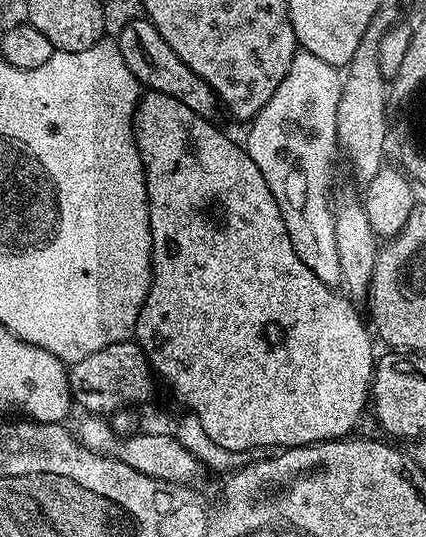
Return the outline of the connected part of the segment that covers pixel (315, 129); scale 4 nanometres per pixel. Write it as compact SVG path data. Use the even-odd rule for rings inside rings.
M300 49L293 56L293 64L289 68L285 80L281 80L281 84L277 84L277 92L273 92L273 96L269 96L269 104L265 104L265 108L261 108L261 112L250 123L251 131L247 134L247 142L245 141L247 154L253 160L253 164L257 164L257 168L261 168L261 176L265 176L265 184L269 184L269 192L273 192L273 196L277 200L277 208L281 208L281 216L285 220L285 228L289 232L289 240L293 244L297 256L301 256L305 268L309 268L309 272L313 272L317 276L317 280L321 280L326 286L332 288L338 287L343 281L341 276L341 259L337 257L337 232L335 231L333 205L331 206L330 200L327 199L331 194L331 157L334 156L335 150L337 151L339 140L339 133L337 132L337 104L341 100L342 91L343 78L340 71L336 67L325 64L325 60L313 56L307 50Z

